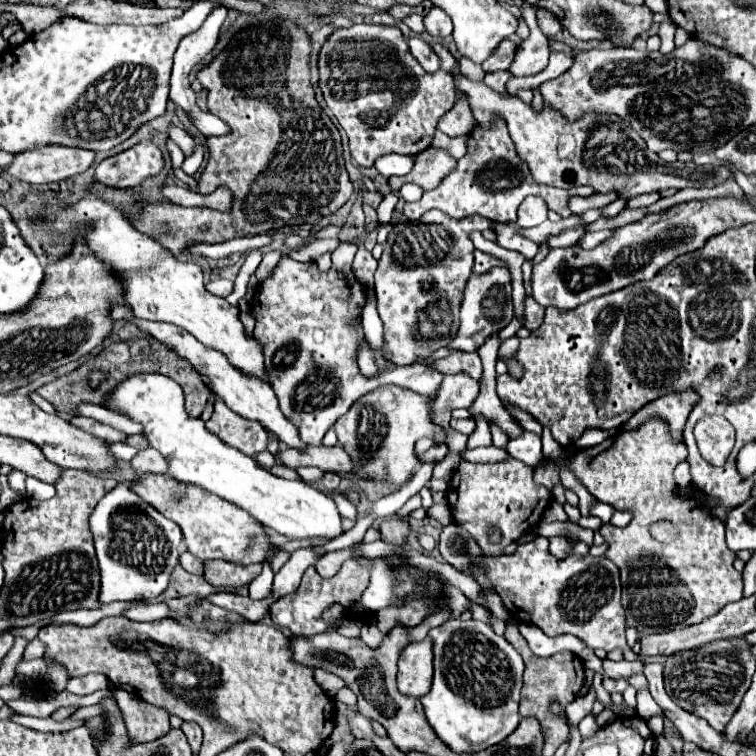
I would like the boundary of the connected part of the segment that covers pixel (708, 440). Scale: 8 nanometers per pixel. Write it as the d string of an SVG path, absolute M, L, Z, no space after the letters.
M720 415L703 417L695 425L695 439L701 455L713 465L725 465L735 444L735 429Z

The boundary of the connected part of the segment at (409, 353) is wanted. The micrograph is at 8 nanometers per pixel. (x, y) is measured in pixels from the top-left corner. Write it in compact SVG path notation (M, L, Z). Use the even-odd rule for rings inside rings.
M427 211L417 221L397 223L383 245L383 255L375 271L377 309L383 321L383 357L395 365L411 365L447 347L459 329L459 303L473 267L471 231L485 231L487 219L481 215L451 219L441 211ZM399 263L421 263L403 267Z

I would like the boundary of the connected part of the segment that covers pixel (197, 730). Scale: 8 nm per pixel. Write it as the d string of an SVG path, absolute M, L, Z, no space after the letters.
M185 721L185 723L181 725L181 729L183 729L183 733L187 735L193 753L197 755L197 751L201 749L201 741L203 741L203 731L201 731L201 727L199 727L197 723L189 723L189 721Z

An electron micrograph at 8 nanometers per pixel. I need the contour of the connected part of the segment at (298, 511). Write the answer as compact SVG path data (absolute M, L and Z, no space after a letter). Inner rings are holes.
M133 375L123 381L107 399L111 411L127 415L145 427L145 437L169 463L169 475L183 483L203 487L227 499L263 525L279 531L289 539L335 539L345 533L337 505L325 493L309 487L303 481L279 479L255 465L255 461L241 451L225 445L217 435L205 429L201 419L193 419L185 411L183 389L165 375Z

